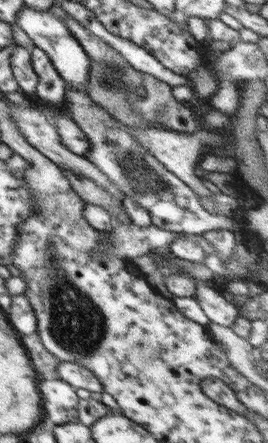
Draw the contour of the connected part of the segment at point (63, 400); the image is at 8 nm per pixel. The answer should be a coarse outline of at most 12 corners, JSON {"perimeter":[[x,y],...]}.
{"perimeter":[[40,378],[43,415],[54,424],[79,423],[76,388]]}

